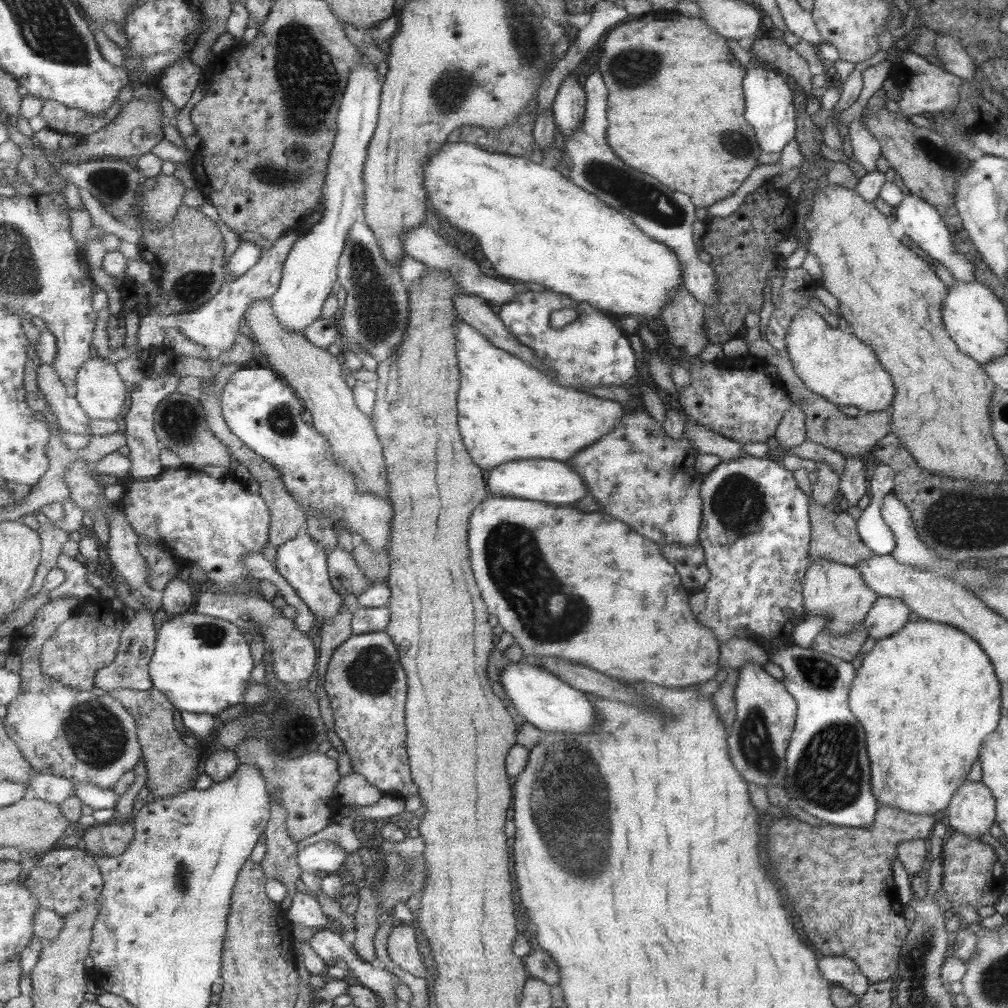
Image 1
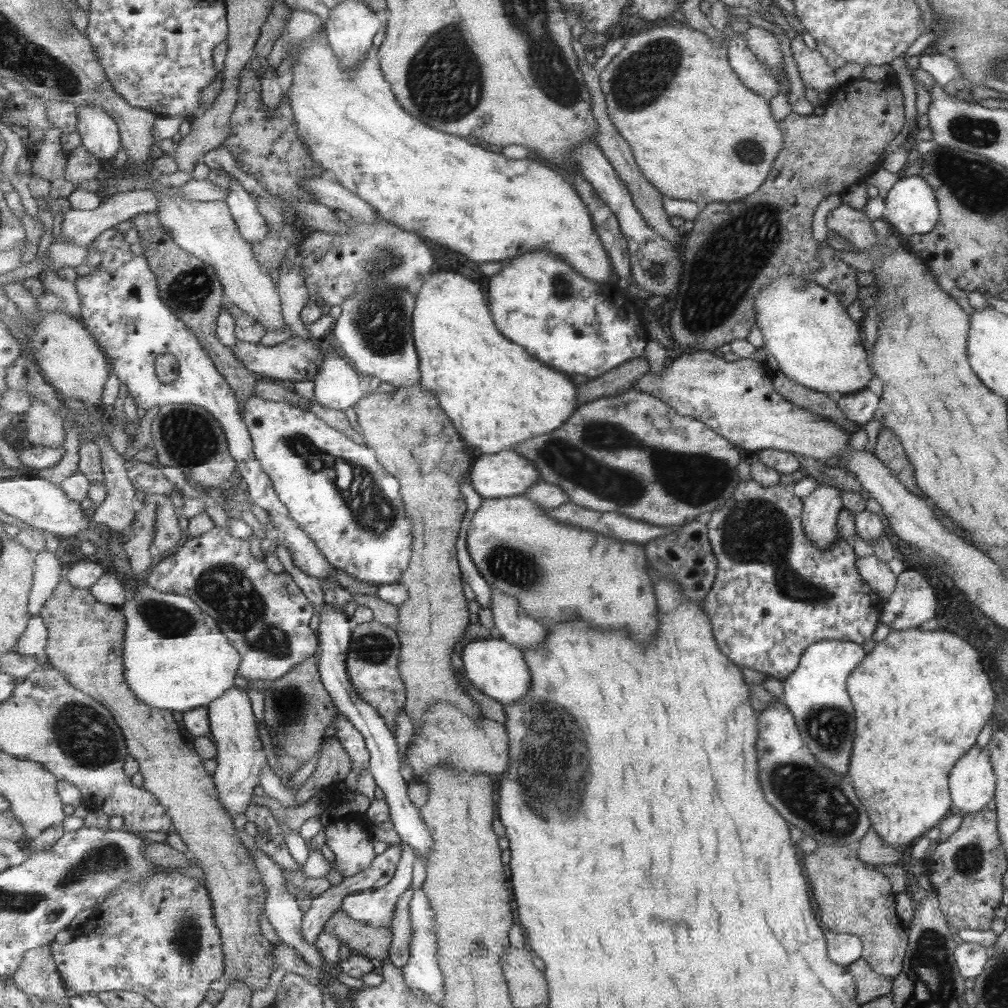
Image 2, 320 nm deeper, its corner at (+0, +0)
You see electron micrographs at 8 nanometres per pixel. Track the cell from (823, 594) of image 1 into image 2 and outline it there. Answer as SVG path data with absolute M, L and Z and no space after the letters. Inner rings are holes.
M819 482L815 490L804 496L804 512L801 513L801 522L805 536L817 547L827 548L837 538L837 517L842 509L841 492Z

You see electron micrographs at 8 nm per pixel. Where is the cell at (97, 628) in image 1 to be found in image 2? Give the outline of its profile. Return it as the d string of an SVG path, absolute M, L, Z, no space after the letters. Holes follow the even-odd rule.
M63 574L59 586L54 588L51 598L45 602L43 608L38 612L48 626L49 638L44 656L57 670L64 672L68 681L76 686L78 690L95 698L104 704L112 712L119 727L125 734L129 755L133 757L140 766L140 773L144 779L143 786L150 790L159 799L159 802L167 808L172 816L177 833L187 846L196 864L203 870L206 878L205 885L208 887L214 904L216 923L222 932L224 953L226 954L226 972L229 984L247 984L251 992L261 992L271 982L271 972L277 967L274 958L276 945L263 937L259 916L265 914L267 893L264 882L260 877L249 850L241 844L238 831L235 830L232 815L225 808L220 799L220 792L214 782L213 775L209 774L203 766L204 759L195 748L187 746L188 741L181 734L179 724L173 718L171 710L162 710L142 703L133 693L132 687L128 685L124 663L124 644L128 621L119 606L111 603L103 603L90 589L74 587L69 582L67 574Z

